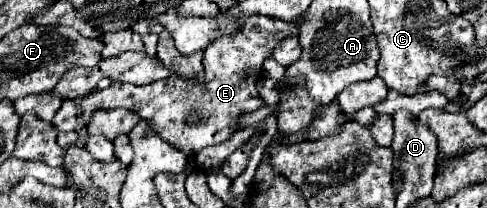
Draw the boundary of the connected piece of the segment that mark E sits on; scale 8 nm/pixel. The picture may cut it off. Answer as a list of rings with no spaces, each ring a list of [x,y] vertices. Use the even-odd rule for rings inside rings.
[[[248,16],[244,20],[242,30],[236,36],[222,36],[214,40],[204,52],[204,72],[206,82],[184,80],[184,78],[168,78],[158,80],[146,86],[134,84],[110,84],[102,92],[94,92],[92,96],[80,100],[82,110],[82,126],[88,124],[92,112],[96,108],[128,108],[140,114],[142,120],[148,120],[150,126],[162,134],[172,146],[182,152],[200,152],[210,144],[220,144],[234,134],[236,116],[242,112],[252,112],[262,106],[262,98],[256,90],[258,80],[264,70],[262,64],[272,56],[272,50],[286,36],[296,36],[300,30],[298,22],[284,22],[268,16]],[[196,114],[200,120],[196,124],[188,124],[188,116]]]

